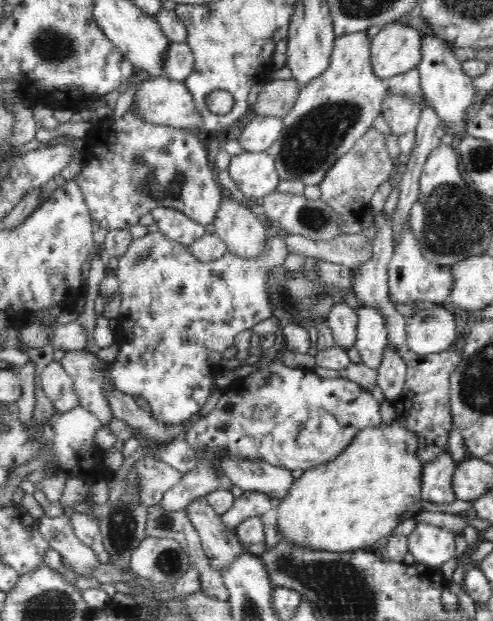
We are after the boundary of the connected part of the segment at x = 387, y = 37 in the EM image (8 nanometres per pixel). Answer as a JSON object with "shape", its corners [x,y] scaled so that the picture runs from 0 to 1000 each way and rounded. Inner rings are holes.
{"shape":[[[797,35],[755,60],[753,106],[763,124],[789,127],[850,108],[856,56],[842,45]]]}

